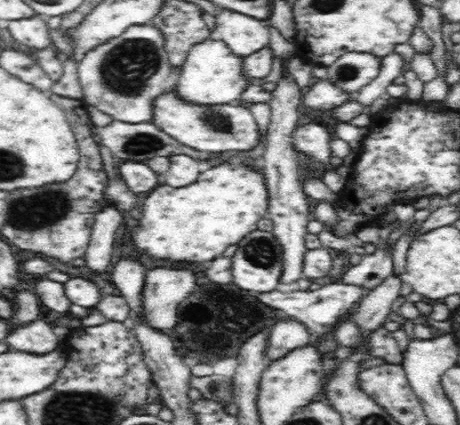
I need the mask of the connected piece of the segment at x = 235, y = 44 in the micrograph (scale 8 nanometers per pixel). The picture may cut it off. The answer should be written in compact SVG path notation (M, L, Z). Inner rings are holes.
M224 9L215 16L213 36L220 39L232 54L243 58L269 46L270 30L266 20Z

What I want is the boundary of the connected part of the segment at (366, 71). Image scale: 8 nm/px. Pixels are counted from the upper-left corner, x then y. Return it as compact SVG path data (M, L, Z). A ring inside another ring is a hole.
M349 52L337 58L328 70L326 81L336 85L344 94L358 94L377 74L380 68L380 57L368 53Z

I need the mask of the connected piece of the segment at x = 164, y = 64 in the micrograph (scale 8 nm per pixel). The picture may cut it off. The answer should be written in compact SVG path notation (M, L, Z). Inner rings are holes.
M149 22L144 25L132 25L120 36L88 51L78 63L78 80L82 86L82 106L94 106L113 120L128 124L153 123L155 100L166 91L170 91L177 79L175 68L168 63L168 53L164 50L164 39L160 31Z

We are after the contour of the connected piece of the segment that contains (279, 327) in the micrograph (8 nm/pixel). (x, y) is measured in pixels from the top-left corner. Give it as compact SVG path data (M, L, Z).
M294 319L278 321L270 330L266 338L267 348L264 353L268 364L284 358L288 352L294 352L294 350L310 345L311 332Z

